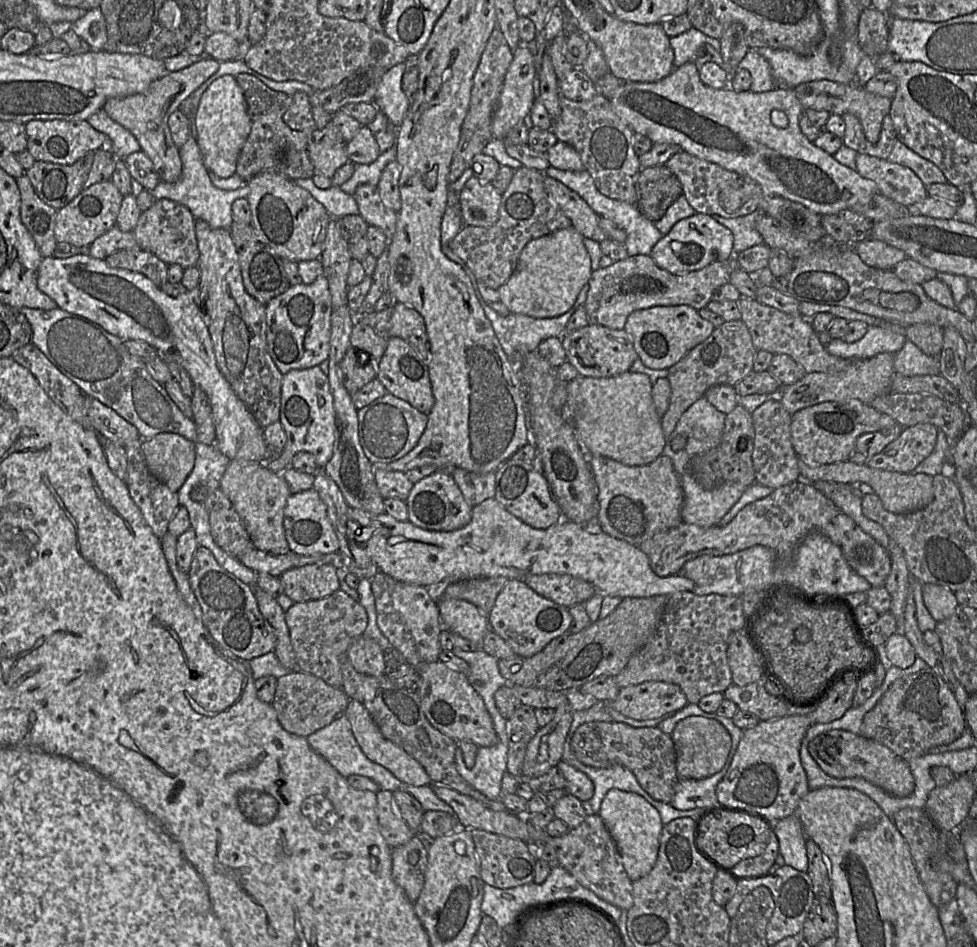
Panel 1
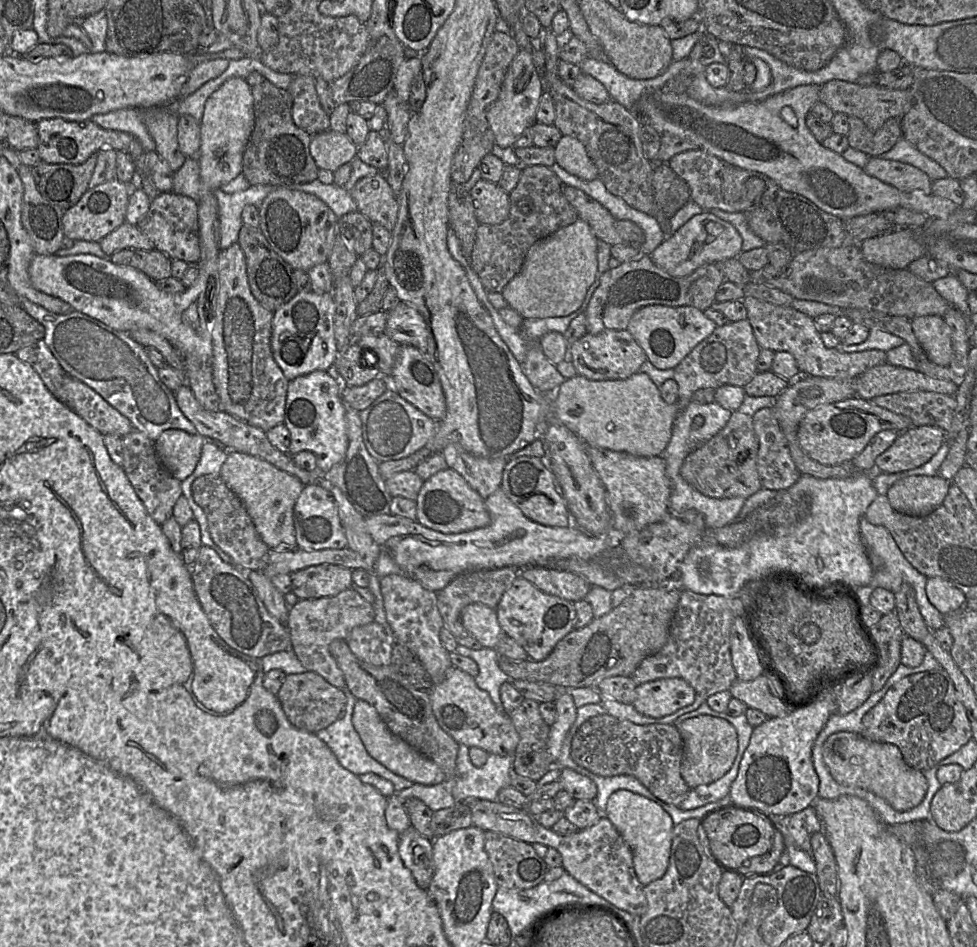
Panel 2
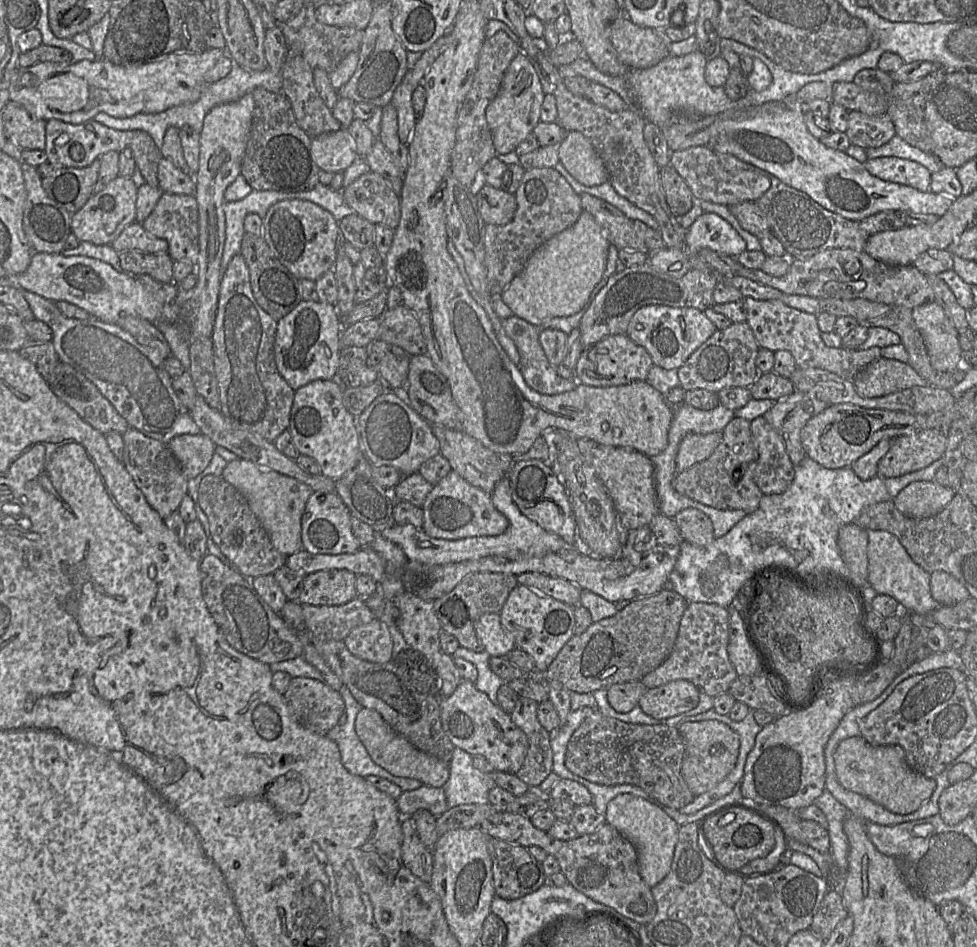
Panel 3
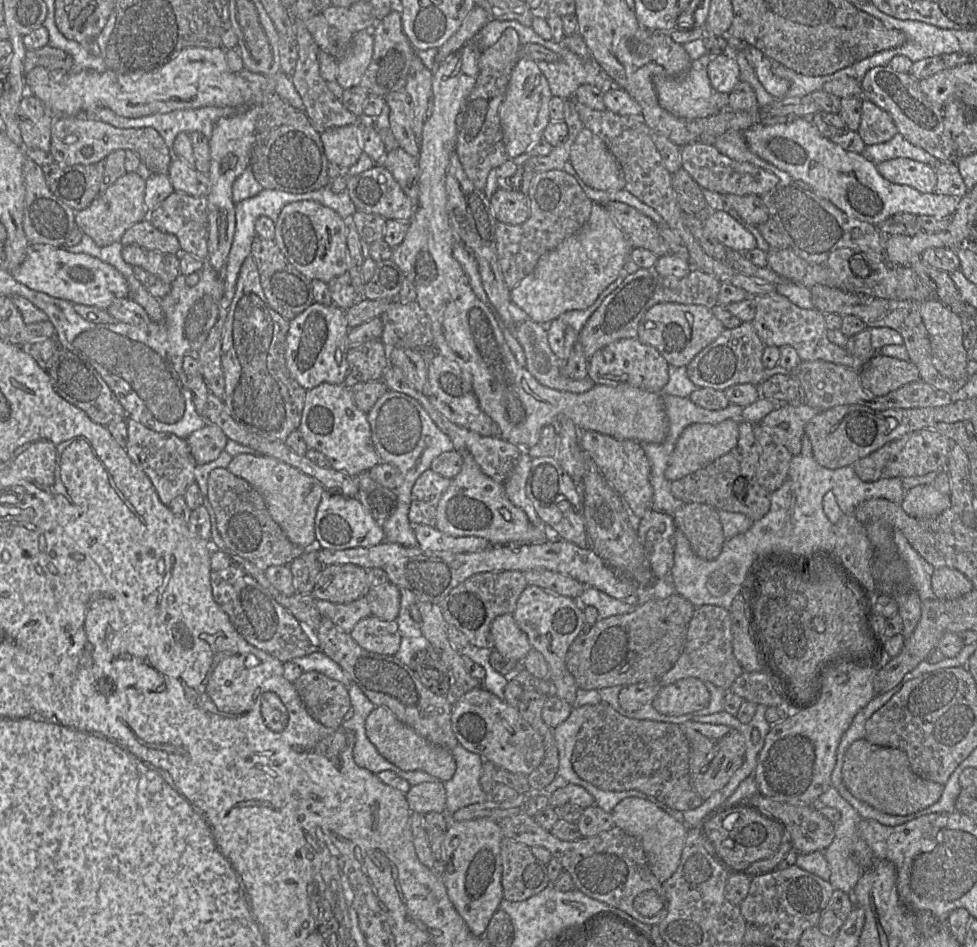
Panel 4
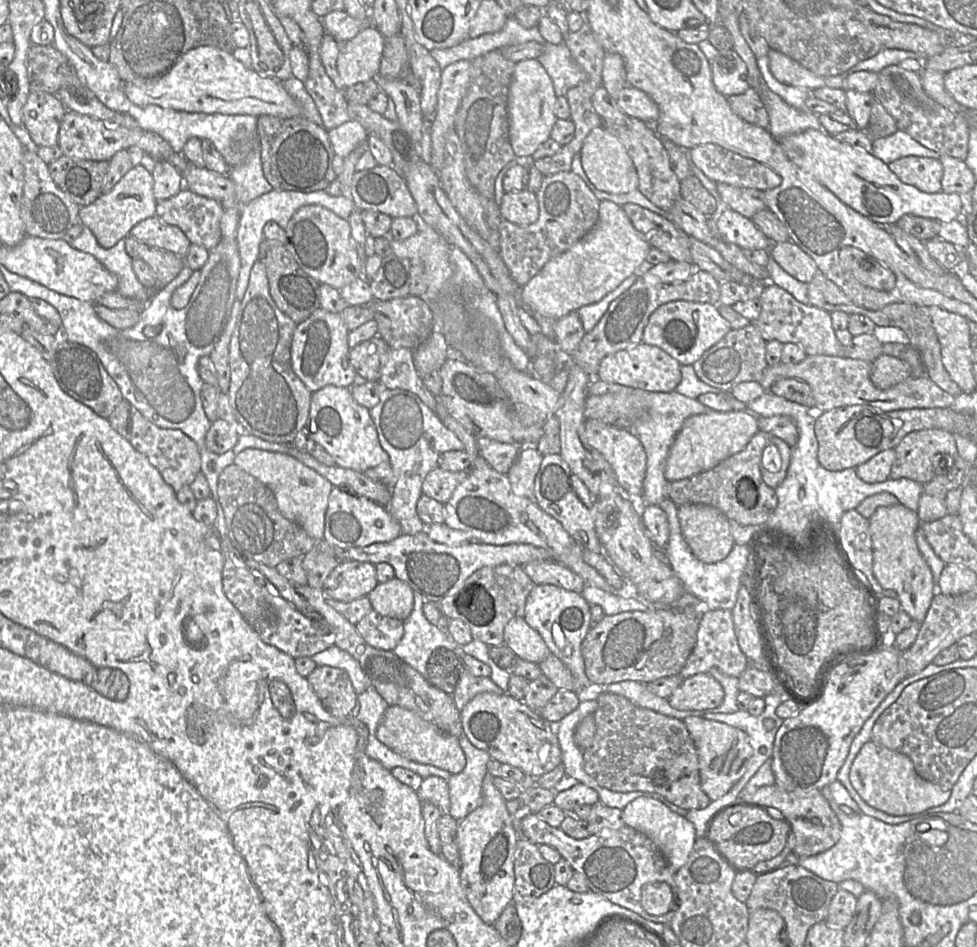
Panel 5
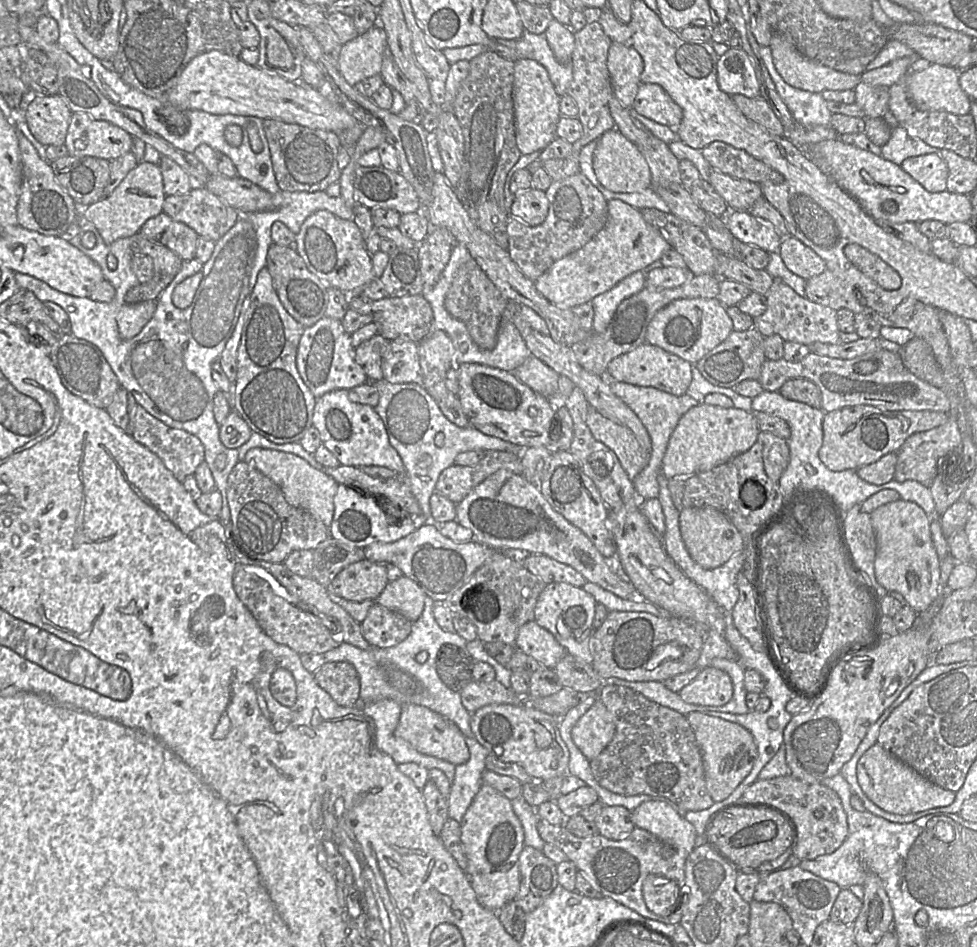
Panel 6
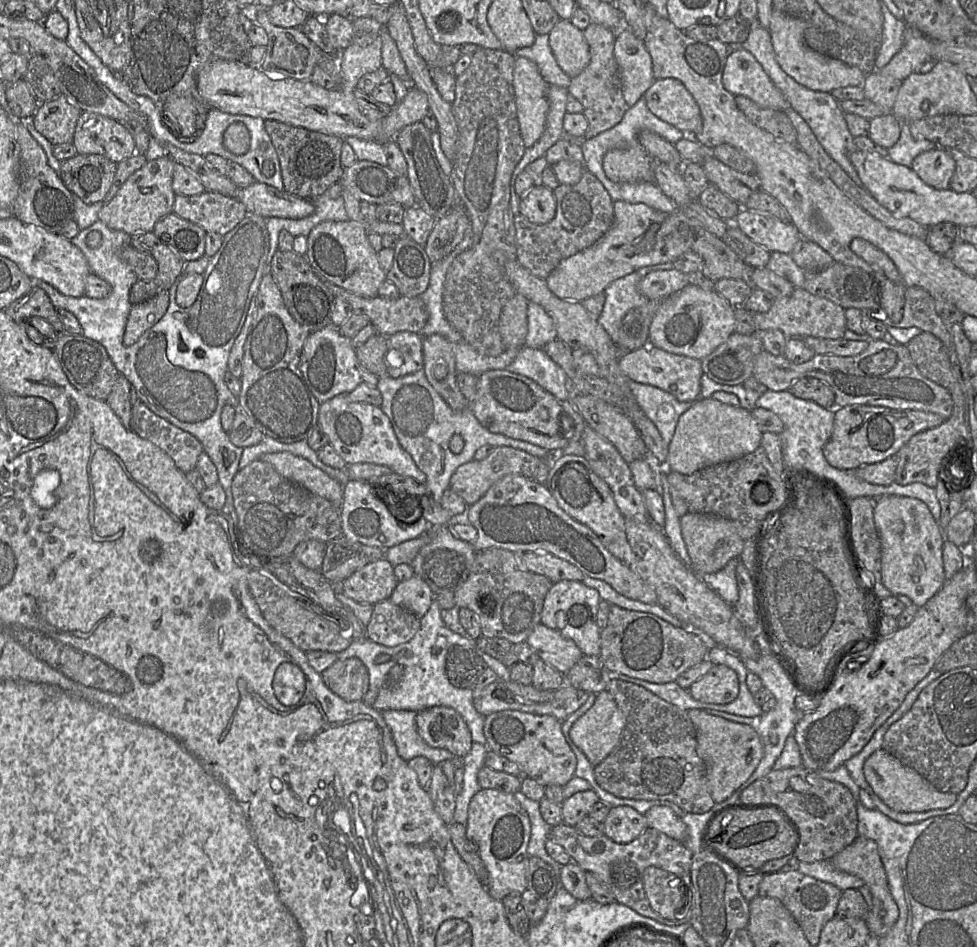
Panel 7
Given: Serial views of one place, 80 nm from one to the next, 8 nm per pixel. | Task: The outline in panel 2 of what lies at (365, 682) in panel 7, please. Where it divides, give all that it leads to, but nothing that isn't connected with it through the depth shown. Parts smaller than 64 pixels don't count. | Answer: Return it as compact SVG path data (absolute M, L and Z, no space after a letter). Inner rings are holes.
M306 671L286 676L277 697L290 723L300 730L317 733L342 717L346 706L343 689L327 682L321 675Z

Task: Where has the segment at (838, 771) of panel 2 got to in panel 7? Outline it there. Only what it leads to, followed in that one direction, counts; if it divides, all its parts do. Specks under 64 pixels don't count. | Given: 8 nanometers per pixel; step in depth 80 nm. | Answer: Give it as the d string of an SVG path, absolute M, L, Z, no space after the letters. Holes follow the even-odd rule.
M882 748L873 752L866 759L863 773L873 792L886 806L897 812L924 812L948 808L957 800L957 794L937 790L916 770L904 765Z

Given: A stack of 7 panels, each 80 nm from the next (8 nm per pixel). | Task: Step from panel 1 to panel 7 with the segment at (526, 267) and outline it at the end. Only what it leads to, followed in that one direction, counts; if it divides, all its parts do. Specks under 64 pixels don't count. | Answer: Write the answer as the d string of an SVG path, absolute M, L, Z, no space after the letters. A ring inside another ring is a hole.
M614 201L614 220L610 229L593 245L563 260L545 279L558 298L584 301L604 292L614 281L642 267L672 263L689 249L689 241L679 230L680 221L669 213L643 203Z

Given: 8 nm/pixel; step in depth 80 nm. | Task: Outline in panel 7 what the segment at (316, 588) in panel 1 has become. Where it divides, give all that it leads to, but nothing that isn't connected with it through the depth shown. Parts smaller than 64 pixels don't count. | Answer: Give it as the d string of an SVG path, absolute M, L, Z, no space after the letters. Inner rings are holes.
M383 558L363 566L344 579L339 583L337 592L356 602L375 605L389 600L398 583L394 566Z

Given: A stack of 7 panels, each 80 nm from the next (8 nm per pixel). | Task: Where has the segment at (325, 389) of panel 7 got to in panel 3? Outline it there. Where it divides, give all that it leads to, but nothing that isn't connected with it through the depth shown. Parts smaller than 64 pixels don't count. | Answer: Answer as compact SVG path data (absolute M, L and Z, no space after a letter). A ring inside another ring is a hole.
M302 300L290 313L277 321L274 352L275 361L280 374L294 389L314 381L336 379L339 370L339 359L342 332L342 318L334 304L322 301Z

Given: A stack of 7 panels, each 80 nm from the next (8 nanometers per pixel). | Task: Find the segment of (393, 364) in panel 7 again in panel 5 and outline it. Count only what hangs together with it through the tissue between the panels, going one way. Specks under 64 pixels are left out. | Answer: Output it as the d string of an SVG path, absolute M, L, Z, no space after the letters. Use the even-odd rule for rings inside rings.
M390 347L386 353L381 367L381 377L380 382L385 388L388 389L404 389L416 394L423 402L426 404L442 421L442 423L448 428L445 423L445 419L451 416L445 410L445 406L441 402L437 402L436 397L428 390L424 385L422 378L414 364L413 360L414 350L410 348L400 347L392 348Z

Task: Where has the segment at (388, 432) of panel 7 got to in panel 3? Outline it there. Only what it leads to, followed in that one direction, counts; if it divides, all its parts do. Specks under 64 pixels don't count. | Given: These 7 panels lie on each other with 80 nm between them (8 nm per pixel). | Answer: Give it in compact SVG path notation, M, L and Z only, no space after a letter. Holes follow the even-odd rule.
M337 378L314 380L298 388L295 390L288 427L299 454L314 457L321 467L321 473L335 480L353 469L362 456L358 416L345 406L343 391L344 387Z

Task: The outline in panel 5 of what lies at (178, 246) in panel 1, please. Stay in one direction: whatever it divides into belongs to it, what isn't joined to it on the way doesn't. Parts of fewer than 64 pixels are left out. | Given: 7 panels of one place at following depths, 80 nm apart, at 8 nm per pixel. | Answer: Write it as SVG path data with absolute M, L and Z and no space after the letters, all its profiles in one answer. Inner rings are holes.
M183 188L176 195L157 202L155 215L164 223L179 227L191 244L214 248L222 238L222 204Z

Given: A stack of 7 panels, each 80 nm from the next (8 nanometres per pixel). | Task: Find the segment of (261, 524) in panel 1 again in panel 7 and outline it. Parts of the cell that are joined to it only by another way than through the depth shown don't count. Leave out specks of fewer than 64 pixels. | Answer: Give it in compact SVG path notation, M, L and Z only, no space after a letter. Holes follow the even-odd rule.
M290 452L267 453L260 457L283 477L341 507L343 486L310 461Z

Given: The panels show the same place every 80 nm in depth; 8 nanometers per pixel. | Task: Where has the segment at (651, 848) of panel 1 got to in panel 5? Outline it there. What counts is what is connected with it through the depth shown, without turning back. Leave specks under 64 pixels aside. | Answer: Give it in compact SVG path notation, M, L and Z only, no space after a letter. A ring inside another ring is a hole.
M638 797L622 809L622 819L626 826L643 833L652 841L674 873L686 863L696 840L696 831L694 825L685 817L671 811L657 800Z

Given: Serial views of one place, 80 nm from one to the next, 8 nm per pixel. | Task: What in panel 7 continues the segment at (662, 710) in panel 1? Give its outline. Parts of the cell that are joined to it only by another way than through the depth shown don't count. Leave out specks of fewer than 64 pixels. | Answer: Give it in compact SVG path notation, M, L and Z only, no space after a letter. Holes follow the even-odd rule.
M714 665L695 681L688 691L695 700L702 703L729 704L739 693L738 676L734 670L725 665Z

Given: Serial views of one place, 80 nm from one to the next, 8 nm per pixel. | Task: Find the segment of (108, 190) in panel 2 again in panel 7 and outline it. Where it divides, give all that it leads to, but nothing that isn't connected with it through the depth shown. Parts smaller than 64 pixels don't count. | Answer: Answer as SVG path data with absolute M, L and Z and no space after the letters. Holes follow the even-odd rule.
M167 154L147 161L131 174L107 203L101 203L98 220L113 230L129 235L152 231L154 225L164 216L172 213L176 194L172 188L174 160Z

